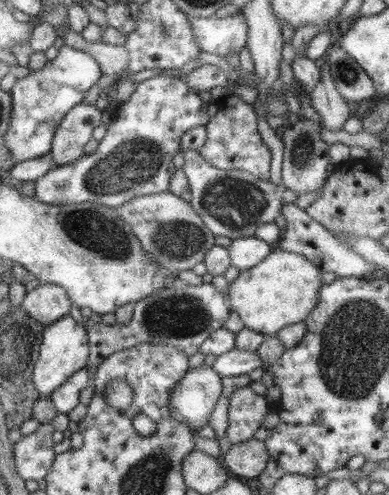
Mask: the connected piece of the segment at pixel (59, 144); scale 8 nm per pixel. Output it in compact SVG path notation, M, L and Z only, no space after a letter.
M85 102L65 113L63 120L53 132L49 150L55 166L75 161L84 154L83 145L92 138L91 130L101 124L101 113L102 111L95 106L86 105Z

